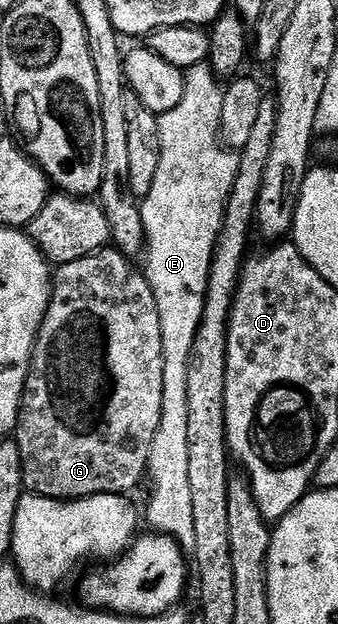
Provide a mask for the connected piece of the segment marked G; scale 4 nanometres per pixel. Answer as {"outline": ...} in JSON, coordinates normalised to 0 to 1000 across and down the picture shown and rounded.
{"outline":[[[334,396],[290,399],[272,409],[249,409],[249,415],[225,415],[213,421],[189,421],[169,426],[154,438],[154,455],[148,458],[148,484],[136,494],[136,503],[124,513],[124,522],[112,527],[112,542],[101,546],[101,566],[89,571],[89,587],[77,603],[77,619],[65,628],[65,651],[53,660],[53,684],[47,705],[59,716],[59,736],[65,737],[65,780],[80,792],[104,796],[151,796],[169,803],[222,803],[228,796],[269,796],[272,793],[308,793],[311,790],[358,790],[364,793],[393,792],[393,784],[408,776],[423,776],[435,763],[432,744],[438,742],[438,723],[450,716],[450,704],[462,700],[462,684],[473,681],[479,663],[479,646],[485,643],[485,550],[473,543],[473,498],[462,498],[462,473],[450,473],[450,460],[438,454],[429,436],[417,429],[393,431],[388,413],[352,405]]]}

